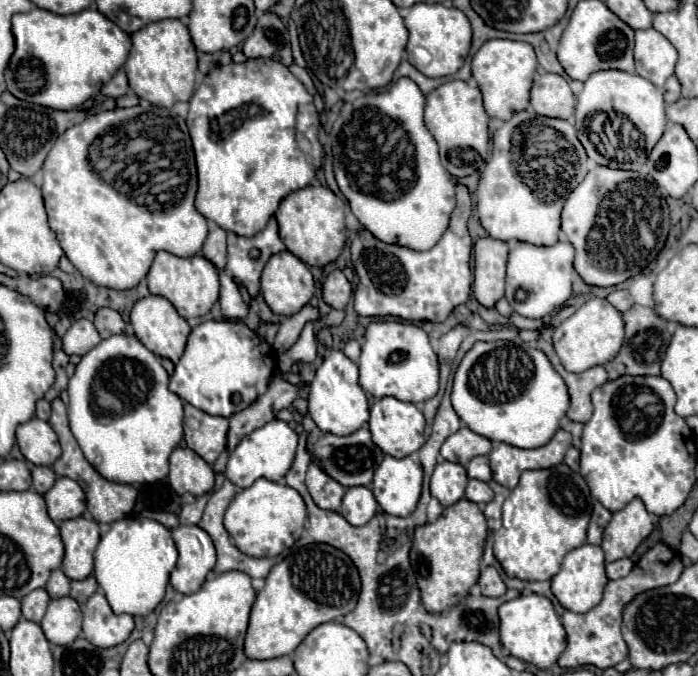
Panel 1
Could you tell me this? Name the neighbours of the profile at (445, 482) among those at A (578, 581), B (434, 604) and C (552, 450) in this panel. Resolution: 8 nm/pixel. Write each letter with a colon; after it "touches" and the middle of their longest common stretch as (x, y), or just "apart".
A: apart
B: touches (454, 503)
C: apart

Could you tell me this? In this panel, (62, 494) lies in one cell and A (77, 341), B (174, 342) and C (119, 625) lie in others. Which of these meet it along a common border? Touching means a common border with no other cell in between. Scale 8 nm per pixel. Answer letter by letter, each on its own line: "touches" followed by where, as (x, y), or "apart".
A: apart
B: apart
C: apart

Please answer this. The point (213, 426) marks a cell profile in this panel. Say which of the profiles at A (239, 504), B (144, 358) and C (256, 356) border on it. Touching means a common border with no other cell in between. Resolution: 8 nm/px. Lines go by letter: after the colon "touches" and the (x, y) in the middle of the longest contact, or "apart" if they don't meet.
A: apart
B: touches (183, 419)
C: touches (204, 411)

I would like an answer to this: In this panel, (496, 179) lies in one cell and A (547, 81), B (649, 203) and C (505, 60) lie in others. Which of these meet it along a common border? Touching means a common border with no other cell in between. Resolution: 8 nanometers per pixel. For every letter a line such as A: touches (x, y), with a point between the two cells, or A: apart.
A: touches (548, 116)
B: touches (566, 199)
C: touches (513, 114)

